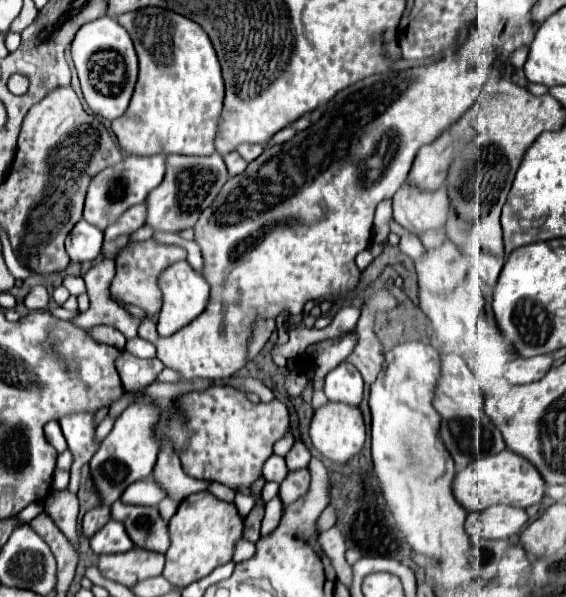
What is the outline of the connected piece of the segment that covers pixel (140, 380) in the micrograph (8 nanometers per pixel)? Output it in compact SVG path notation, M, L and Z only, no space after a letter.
M122 351L122 357L116 361L116 369L120 373L124 389L138 391L156 381L160 371L164 369L164 363L160 363L160 359L140 359L130 355L128 351Z

